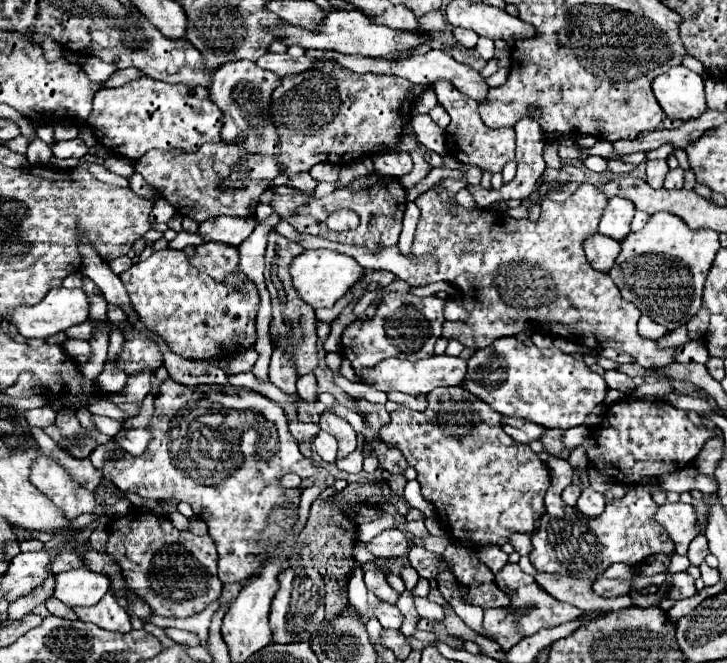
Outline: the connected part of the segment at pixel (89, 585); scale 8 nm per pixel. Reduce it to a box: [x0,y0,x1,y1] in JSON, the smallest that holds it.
[54,568,110,608]

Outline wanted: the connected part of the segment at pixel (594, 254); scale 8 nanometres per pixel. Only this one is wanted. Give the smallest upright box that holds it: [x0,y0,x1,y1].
[584,232,620,272]

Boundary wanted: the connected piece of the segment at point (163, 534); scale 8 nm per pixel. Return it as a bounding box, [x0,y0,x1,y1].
[106,510,222,618]

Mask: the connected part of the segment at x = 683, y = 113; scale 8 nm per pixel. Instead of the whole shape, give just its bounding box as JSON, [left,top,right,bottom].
[652,64,706,120]

